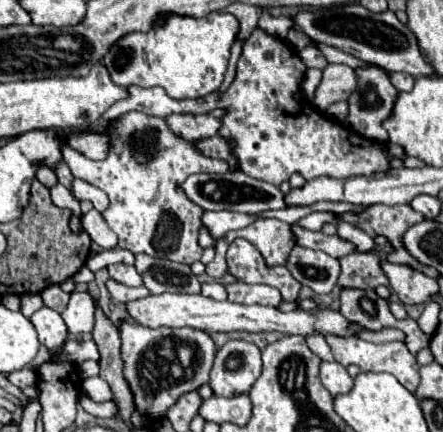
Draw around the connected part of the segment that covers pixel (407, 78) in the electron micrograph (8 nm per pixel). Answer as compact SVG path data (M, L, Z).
M391 73L389 79L391 79L391 83L393 83L393 87L397 91L411 91L413 83L415 83L415 79L411 75L407 75L407 73Z

